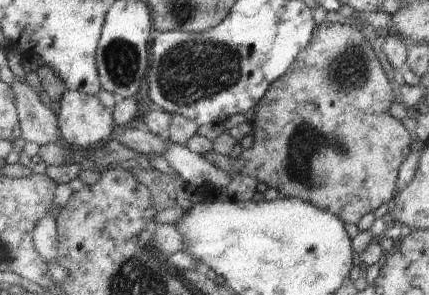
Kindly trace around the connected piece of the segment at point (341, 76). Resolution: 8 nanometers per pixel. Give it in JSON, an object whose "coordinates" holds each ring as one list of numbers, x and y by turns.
{"coordinates":[[323,21,315,25,309,45,295,57,293,65,271,84,271,87,265,92,261,101,253,108,253,115,250,121,254,136,253,146,242,151,239,157,224,156,215,151,211,151,203,156,211,165,214,165,217,169,221,168,221,171,225,171,232,179,241,178,243,175,250,175,252,178,257,179,258,182,263,181,263,183,266,183,269,188,275,187,281,193,281,196,303,199,303,201,307,201,310,205,315,205,319,209,332,213,343,223,358,225,363,215,369,213,369,211,375,211,377,207,389,203,394,198,396,195,395,182,397,181,399,167,411,152,413,141,411,141,409,132,403,126,402,120,398,120,389,113,392,103,395,102,393,87,391,87,391,83,383,71,380,61,377,59,371,44,367,41,362,31,347,24]]}

